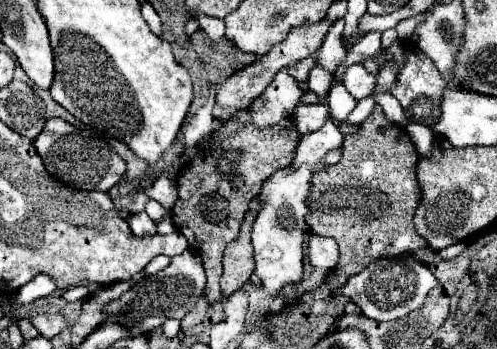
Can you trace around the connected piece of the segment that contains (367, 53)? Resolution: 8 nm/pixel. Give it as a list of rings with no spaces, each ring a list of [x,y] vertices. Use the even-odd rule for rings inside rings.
[[[368,33],[368,35],[362,37],[356,45],[350,47],[350,51],[348,51],[348,55],[346,55],[346,61],[342,63],[342,67],[340,67],[338,73],[336,73],[336,79],[342,83],[342,81],[344,81],[344,79],[342,79],[342,77],[344,77],[344,71],[346,71],[350,65],[362,63],[362,61],[366,61],[366,59],[376,59],[380,67],[386,63],[386,55],[384,55],[382,49],[380,49],[380,33]]]

